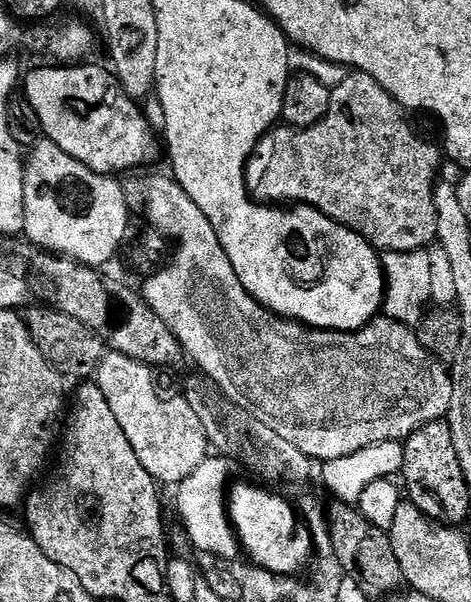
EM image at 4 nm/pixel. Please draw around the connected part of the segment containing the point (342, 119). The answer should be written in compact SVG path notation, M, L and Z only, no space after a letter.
M362 72L346 75L345 79L332 89L330 105L327 106L327 112L323 114L321 121L315 122L310 128L300 130L294 130L288 126L277 126L262 136L257 147L253 149L253 153L249 155L245 166L245 189L249 192L250 197L259 204L281 206L286 202L292 202L297 206L308 205L308 207L319 210L326 221L341 224L355 234L359 234L378 253L421 252L429 243L432 245L437 238L437 215L433 206L433 189L435 181L438 179L438 177L436 178L437 167L440 166L441 160L443 161L443 152L438 145L436 148L435 145L420 140L416 130L409 125L408 118L410 119L406 109L397 104L395 98L391 98L391 94L387 94L387 90L383 90L383 86L379 86L379 82L375 82L375 78Z

